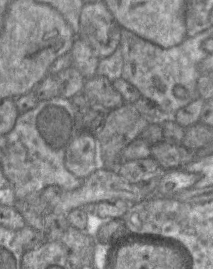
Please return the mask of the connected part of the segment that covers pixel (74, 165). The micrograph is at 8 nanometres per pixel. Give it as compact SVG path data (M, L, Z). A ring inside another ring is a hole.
M79 132L65 152L64 164L68 171L81 179L102 168L102 157L95 133Z

